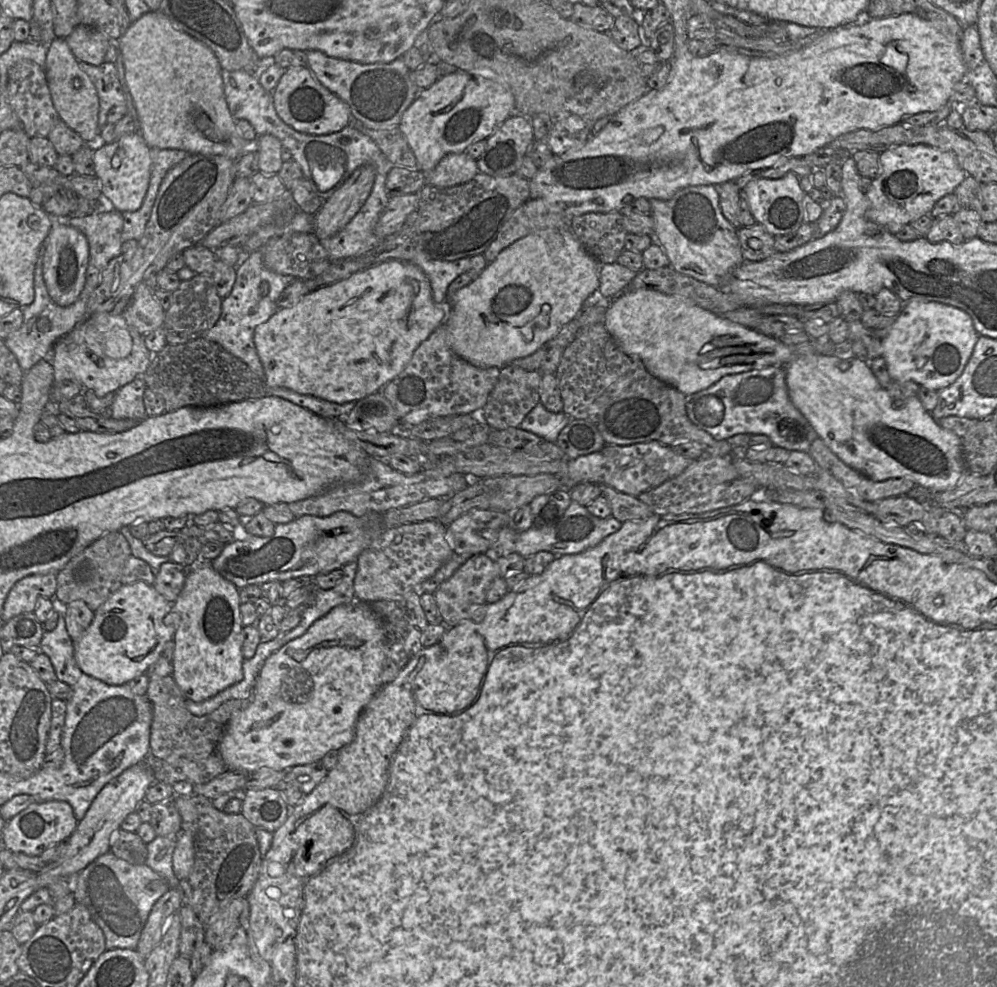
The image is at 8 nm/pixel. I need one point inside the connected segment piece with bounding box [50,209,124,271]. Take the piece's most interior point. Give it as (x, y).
(103, 230)

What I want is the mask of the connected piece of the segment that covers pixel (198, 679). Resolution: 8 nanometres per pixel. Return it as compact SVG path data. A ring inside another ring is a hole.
M202 561L198 567L189 570L183 589L173 603L173 610L180 616L180 624L173 636L175 650L172 660L172 676L187 699L203 702L243 679L240 604L239 589L223 578L212 567L211 561Z

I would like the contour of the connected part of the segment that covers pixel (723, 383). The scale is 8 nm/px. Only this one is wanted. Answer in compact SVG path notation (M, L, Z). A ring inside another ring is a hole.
M783 366L726 375L708 388L685 395L687 416L715 440L727 440L737 434L764 434L773 446L808 453L818 434L791 402L785 377Z

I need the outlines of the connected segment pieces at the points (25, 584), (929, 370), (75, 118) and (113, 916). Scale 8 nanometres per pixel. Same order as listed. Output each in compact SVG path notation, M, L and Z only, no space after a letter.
M56 573L34 574L26 576L17 581L9 591L3 605L2 619L7 622L12 617L23 613L30 613L35 611L38 605L38 598L54 597L57 590Z
M909 299L903 307L888 334L881 339L882 357L892 381L899 383L913 381L919 387L939 391L957 380L968 363L979 334L971 316L964 310L937 301Z
M56 38L49 44L45 72L59 118L77 132L85 143L97 143L99 141L97 90L89 76L80 68L65 38Z
M108 851L74 878L73 894L103 931L107 950L136 949L153 905L168 889L166 880L146 864L130 864Z

